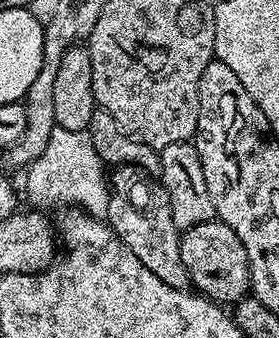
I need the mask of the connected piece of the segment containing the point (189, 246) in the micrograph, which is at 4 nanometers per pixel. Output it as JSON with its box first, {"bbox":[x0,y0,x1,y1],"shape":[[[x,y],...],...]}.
{"bbox":[180,219,250,303],"shape":[[[217,219],[205,221],[181,234],[180,259],[188,267],[190,284],[201,296],[219,303],[237,303],[250,293],[250,268],[248,251],[240,243],[236,231]]]}

